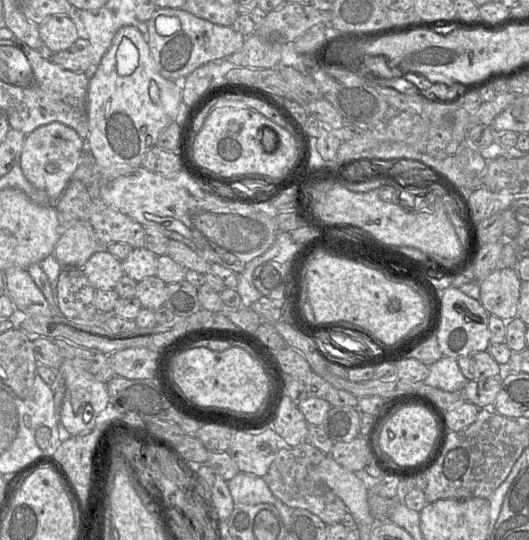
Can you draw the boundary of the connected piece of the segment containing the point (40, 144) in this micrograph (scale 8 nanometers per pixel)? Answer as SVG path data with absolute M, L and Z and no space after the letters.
M51 122L25 136L19 166L24 177L35 189L44 192L56 202L77 169L83 145L84 140L73 128L60 122Z

